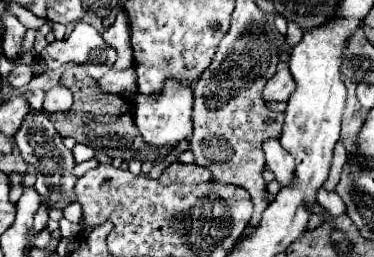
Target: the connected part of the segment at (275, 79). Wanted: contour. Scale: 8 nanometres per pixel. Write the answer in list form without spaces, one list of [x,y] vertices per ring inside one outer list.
[[[280,64],[276,76],[272,76],[268,80],[268,84],[264,86],[264,100],[274,100],[274,102],[286,102],[288,96],[294,92],[296,82],[292,80],[292,74],[288,70],[288,64]]]

